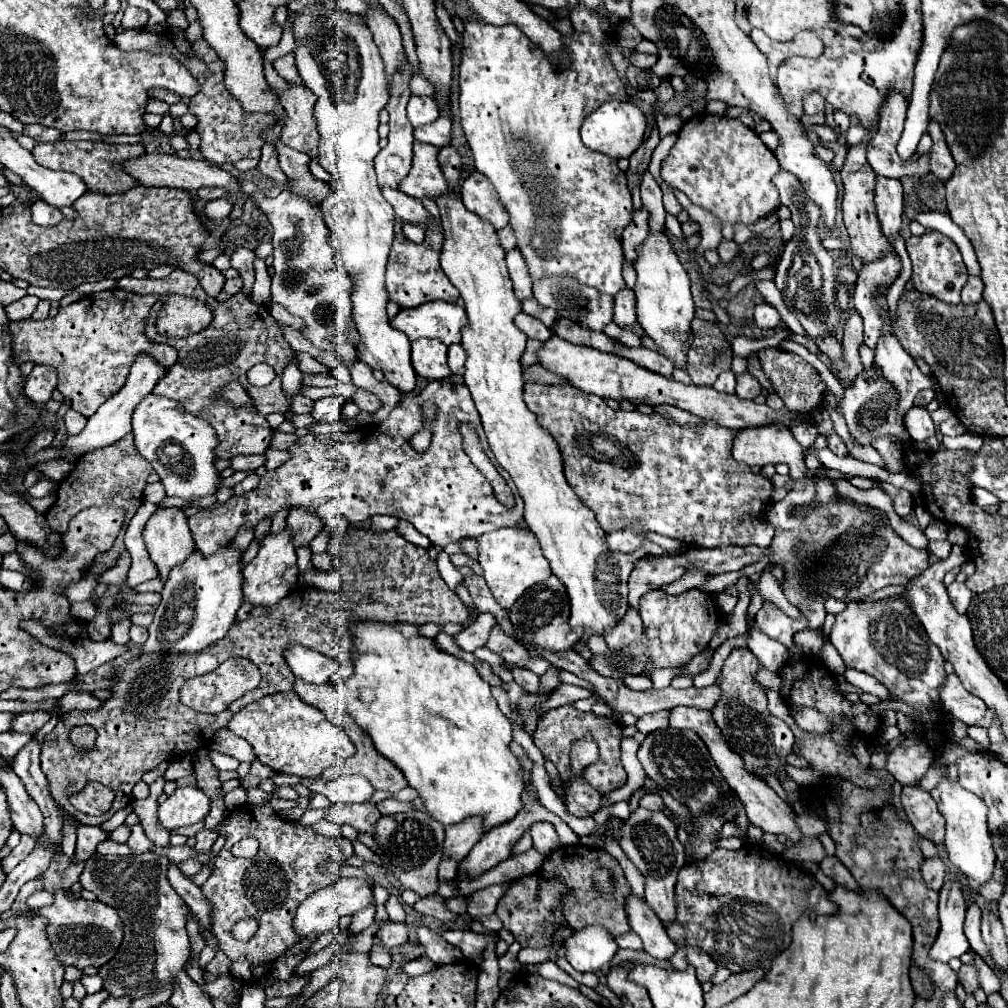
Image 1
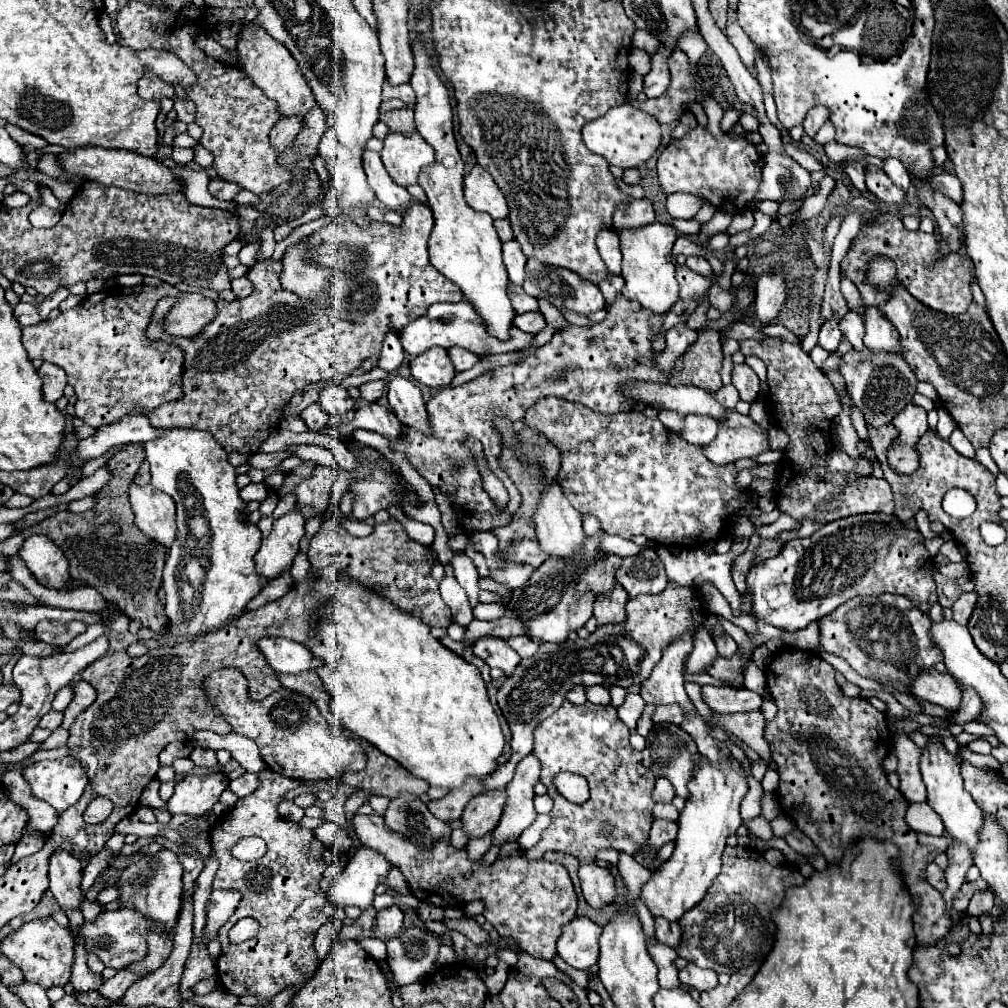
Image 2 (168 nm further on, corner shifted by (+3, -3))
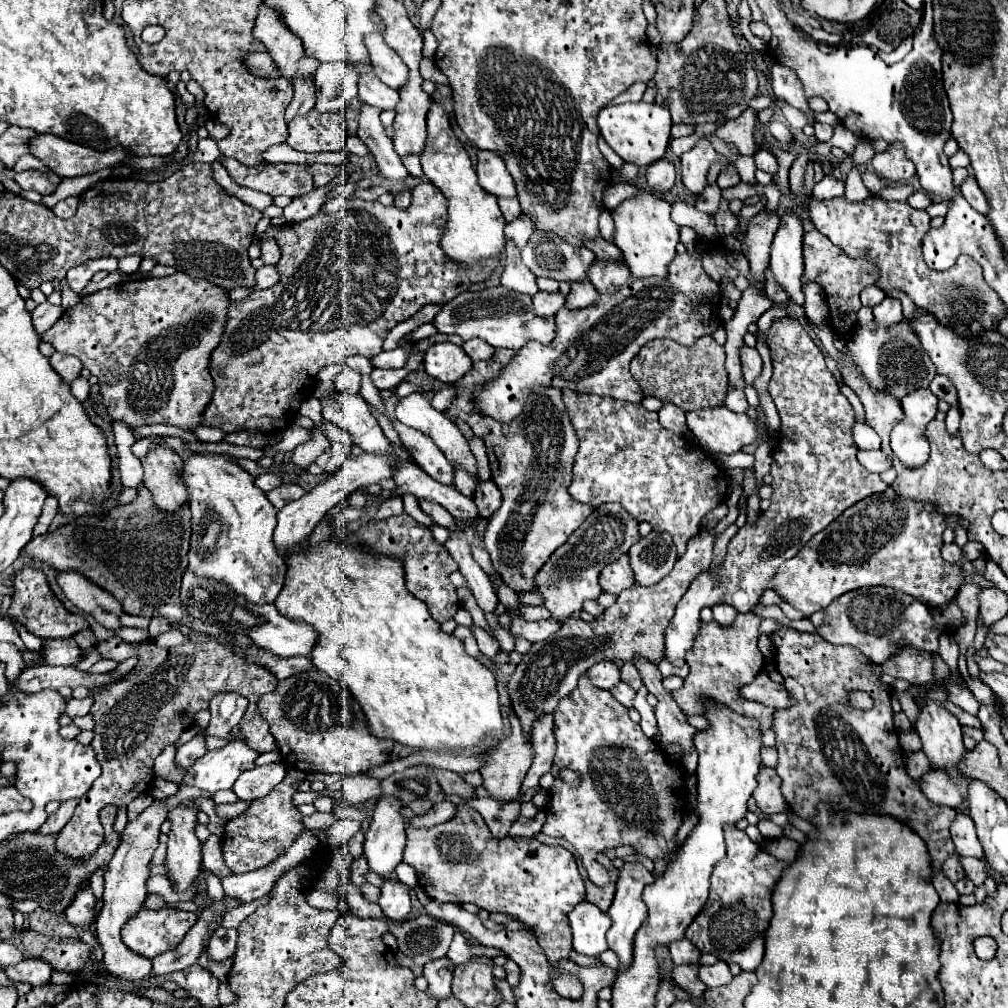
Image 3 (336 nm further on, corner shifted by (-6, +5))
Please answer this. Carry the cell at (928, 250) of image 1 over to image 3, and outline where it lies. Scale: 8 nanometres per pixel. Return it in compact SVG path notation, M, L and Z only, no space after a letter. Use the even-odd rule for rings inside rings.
M868 196L862 202L850 202L846 198L816 200L810 198L810 222L818 232L830 238L852 258L868 256L876 262L880 278L876 286L904 290L918 308L930 310L942 326L954 330L960 338L980 336L986 330L998 330L998 324L1006 316L1006 306L998 294L986 286L982 278L982 266L970 256L960 256L956 266L946 272L930 270L922 258L922 236L930 230L930 216L926 210L916 210L908 202L890 202L880 196Z

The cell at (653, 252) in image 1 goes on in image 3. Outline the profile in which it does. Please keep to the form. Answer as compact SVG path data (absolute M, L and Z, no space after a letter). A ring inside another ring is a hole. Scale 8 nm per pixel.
M650 192L638 194L638 198L628 198L612 210L614 218L614 244L622 250L630 272L636 278L666 278L668 264L674 260L678 240L678 226L670 218L670 204Z

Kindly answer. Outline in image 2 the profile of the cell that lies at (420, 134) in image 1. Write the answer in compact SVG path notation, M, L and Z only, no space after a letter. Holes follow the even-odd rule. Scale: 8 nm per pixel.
M411 108L391 110L391 112L383 114L383 116L379 116L379 120L383 120L393 132L401 132L401 134L413 134L413 132L417 132Z

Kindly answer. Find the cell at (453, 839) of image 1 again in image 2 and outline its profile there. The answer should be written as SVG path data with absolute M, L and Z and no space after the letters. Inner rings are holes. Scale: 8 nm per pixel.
M493 792L493 794L481 794L475 796L461 814L461 830L467 834L467 838L481 838L489 834L499 818L501 810L505 806L505 792Z

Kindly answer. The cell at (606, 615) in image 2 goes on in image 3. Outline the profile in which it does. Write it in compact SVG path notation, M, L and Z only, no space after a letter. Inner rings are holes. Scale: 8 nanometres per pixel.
M628 554L618 558L618 562L612 562L610 566L606 566L600 574L600 586L604 592L610 592L610 594L620 594L632 584L634 584L634 572L630 568Z

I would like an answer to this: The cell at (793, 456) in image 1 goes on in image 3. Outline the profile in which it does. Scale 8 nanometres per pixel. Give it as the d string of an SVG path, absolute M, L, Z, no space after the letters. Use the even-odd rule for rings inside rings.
M726 406L686 412L686 424L706 452L734 454L756 440L756 424Z

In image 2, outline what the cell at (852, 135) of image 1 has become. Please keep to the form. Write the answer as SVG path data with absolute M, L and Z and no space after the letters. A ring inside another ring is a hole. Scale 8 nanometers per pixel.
M815 106L813 110L809 110L809 114L807 114L805 122L803 122L805 134L807 134L809 138L815 138L817 130L819 130L825 122L829 122L829 120L831 120L831 118L829 118L829 110L825 110L825 106Z

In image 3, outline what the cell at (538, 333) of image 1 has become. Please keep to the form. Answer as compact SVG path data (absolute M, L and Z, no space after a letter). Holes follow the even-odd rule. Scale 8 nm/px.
M538 292L534 296L534 312L538 316L554 316L566 302L566 296L558 292Z

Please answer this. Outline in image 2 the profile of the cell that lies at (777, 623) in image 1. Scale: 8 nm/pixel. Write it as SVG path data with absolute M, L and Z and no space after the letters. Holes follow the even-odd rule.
M857 514L825 524L819 532L809 538L787 542L775 558L769 558L753 566L747 574L747 586L751 594L751 614L771 626L787 632L807 628L809 622L831 614L837 606L845 604L855 596L879 596L885 592L901 594L909 598L921 612L929 612L937 600L933 580L933 558L923 546L923 536L917 530L905 528L895 516L885 514Z

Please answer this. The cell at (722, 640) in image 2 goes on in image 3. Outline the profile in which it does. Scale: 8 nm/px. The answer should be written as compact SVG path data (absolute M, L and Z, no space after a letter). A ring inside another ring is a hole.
M718 604L718 606L712 606L712 612L714 612L714 620L722 626L728 626L734 618L736 618L736 610L732 606L726 606L726 604Z

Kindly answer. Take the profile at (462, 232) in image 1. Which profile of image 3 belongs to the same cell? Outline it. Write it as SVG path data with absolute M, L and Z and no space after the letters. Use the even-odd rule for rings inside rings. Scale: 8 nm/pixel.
M432 102L432 108L428 112L428 138L426 150L422 150L420 154L420 162L428 180L438 186L440 192L448 198L448 226L440 242L442 250L446 250L452 260L460 262L474 262L478 258L498 256L506 242L506 220L498 208L496 198L484 192L478 184L472 162L452 132L448 114L442 110L442 104L436 102Z

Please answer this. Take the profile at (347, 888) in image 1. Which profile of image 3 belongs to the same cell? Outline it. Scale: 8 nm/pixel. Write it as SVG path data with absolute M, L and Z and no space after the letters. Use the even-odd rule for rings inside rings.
M380 796L374 808L374 816L370 822L370 828L366 832L364 842L364 856L368 858L368 868L384 878L394 876L394 868L402 862L402 852L406 846L406 820L402 818L404 804L398 802L394 796Z

